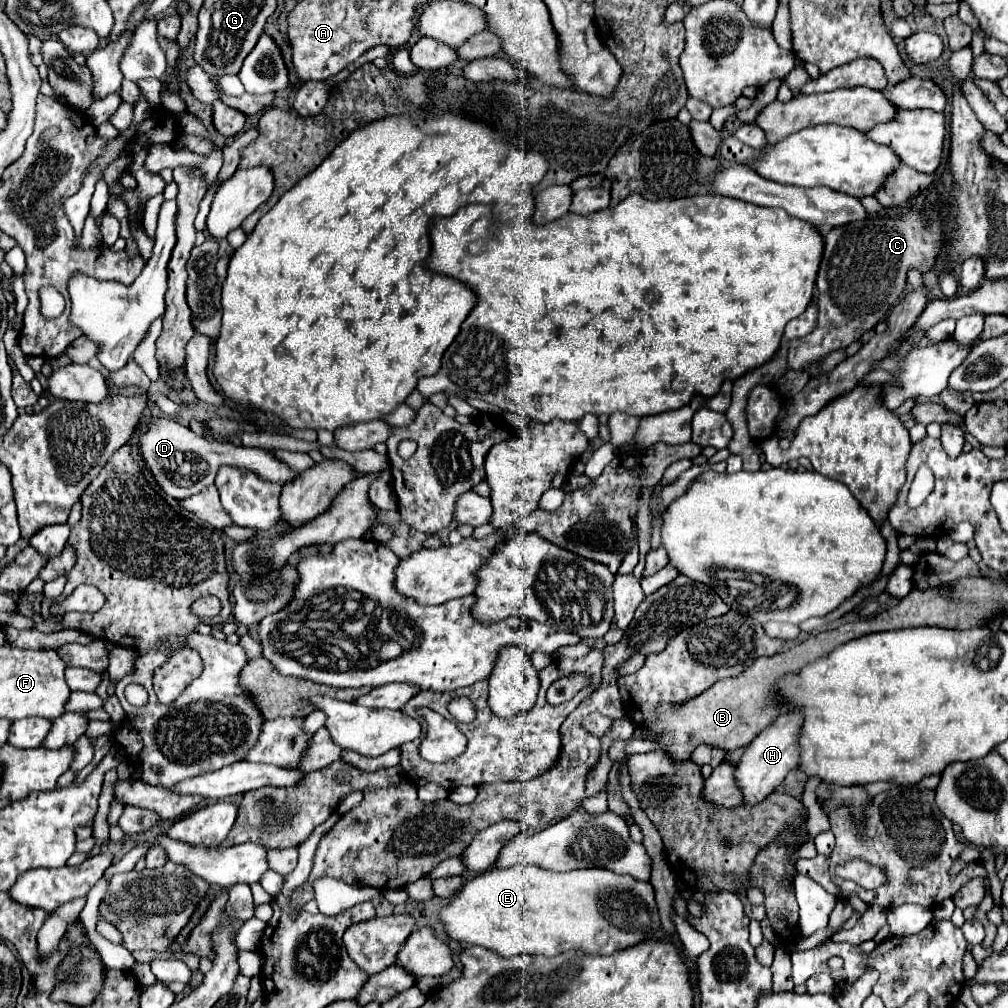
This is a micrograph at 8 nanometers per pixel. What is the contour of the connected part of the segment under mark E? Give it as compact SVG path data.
M513 865L509 869L491 869L473 877L471 881L465 881L453 901L439 911L439 921L445 929L445 937L459 943L485 947L501 957L523 953L555 957L557 953L569 949L583 949L593 955L611 955L617 949L653 939L653 931L659 927L651 883L637 881L631 875L617 875L609 869L577 869L555 873L523 865Z

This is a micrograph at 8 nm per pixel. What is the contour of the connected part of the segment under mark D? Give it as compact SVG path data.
M149 417L145 431L139 437L139 453L151 471L157 485L173 499L183 499L199 493L215 481L217 469L221 465L237 465L245 469L253 469L259 477L277 481L285 485L297 473L291 471L285 463L277 461L269 451L255 447L237 447L233 443L209 443L203 437L197 437L189 427L169 419L169 417Z

